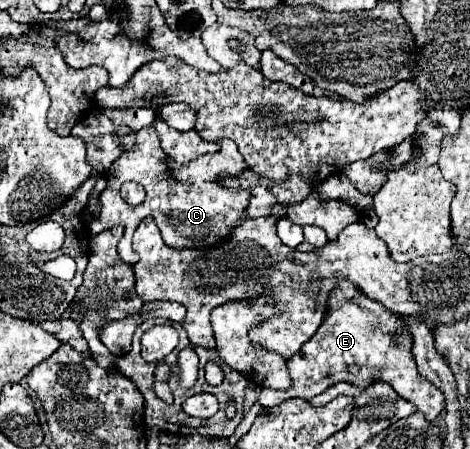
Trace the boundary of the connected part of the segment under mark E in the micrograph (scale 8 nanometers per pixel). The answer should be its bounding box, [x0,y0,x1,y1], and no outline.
[258,279,444,421]

